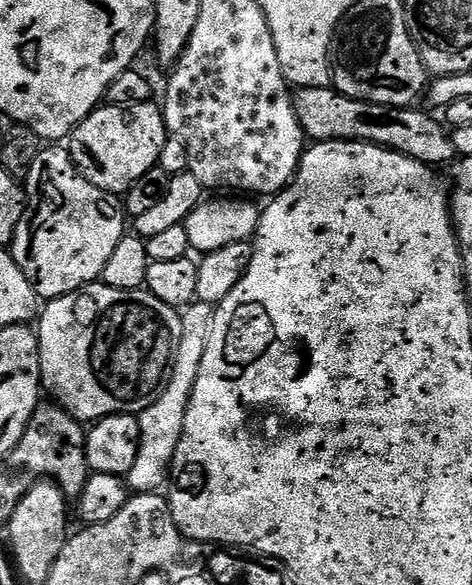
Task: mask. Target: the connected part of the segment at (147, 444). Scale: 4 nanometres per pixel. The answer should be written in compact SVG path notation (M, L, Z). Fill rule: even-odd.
M193 302L183 309L180 317L182 338L178 342L172 372L158 402L154 402L154 406L150 406L138 416L140 421L138 459L126 477L126 483L133 493L156 492L160 487L163 489L169 479L172 459L182 438L182 422L186 422L186 410L190 406L190 394L194 390L194 382L202 366L202 354L206 354L208 328L212 325L213 311L213 305L199 302Z

